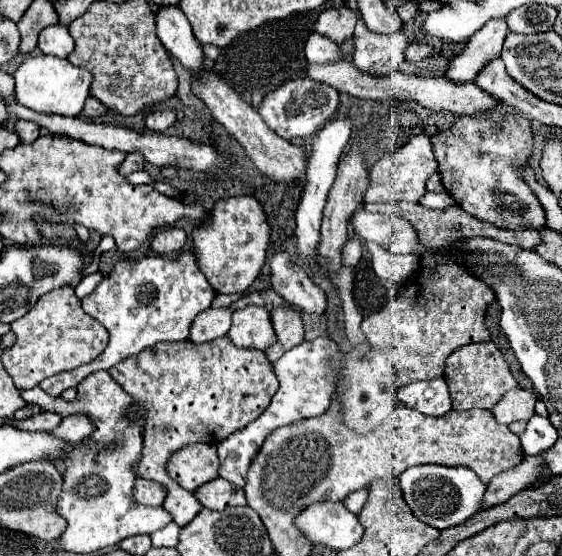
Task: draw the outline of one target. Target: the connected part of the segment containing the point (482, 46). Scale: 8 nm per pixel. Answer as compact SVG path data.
M490 19L472 39L466 43L464 51L452 57L444 77L454 83L468 83L474 81L476 75L490 63L492 59L500 57L502 43L508 35L508 27L504 19Z

